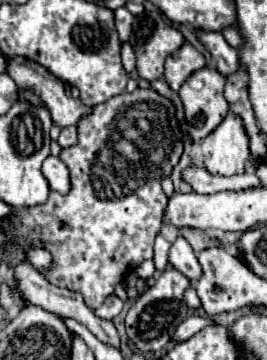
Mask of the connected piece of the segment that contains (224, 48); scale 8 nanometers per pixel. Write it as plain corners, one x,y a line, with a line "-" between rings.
195,29
197,39
205,45
205,49
211,53
211,57
217,63
217,71
221,75
231,75
237,73
237,51
223,39
219,31
203,31

